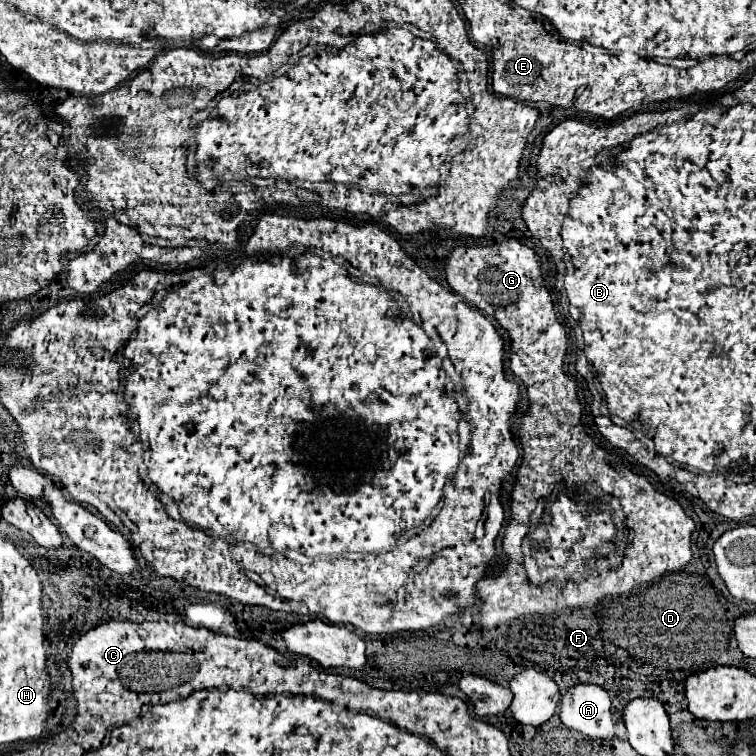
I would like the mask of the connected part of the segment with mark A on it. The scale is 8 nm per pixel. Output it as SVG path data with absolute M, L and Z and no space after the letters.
M597 685L571 687L563 695L559 717L567 729L579 731L589 739L611 741L615 737L611 699Z

